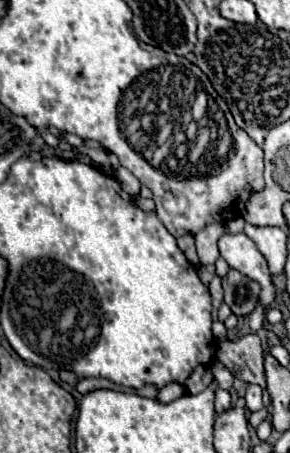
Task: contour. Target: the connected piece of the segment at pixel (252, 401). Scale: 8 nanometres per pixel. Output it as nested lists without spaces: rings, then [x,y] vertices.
[[[248,384],[248,388],[246,388],[246,406],[252,412],[262,408],[262,388],[258,384]]]

